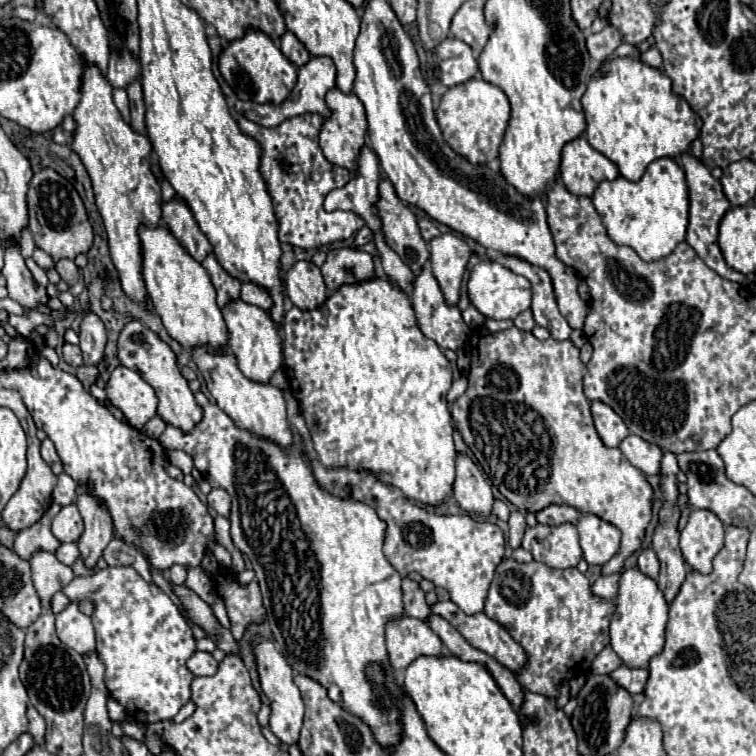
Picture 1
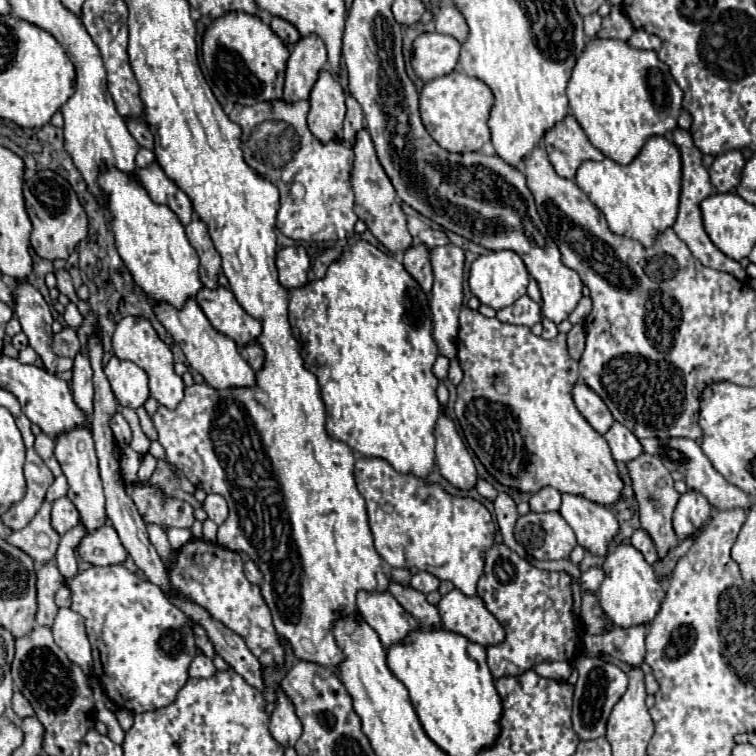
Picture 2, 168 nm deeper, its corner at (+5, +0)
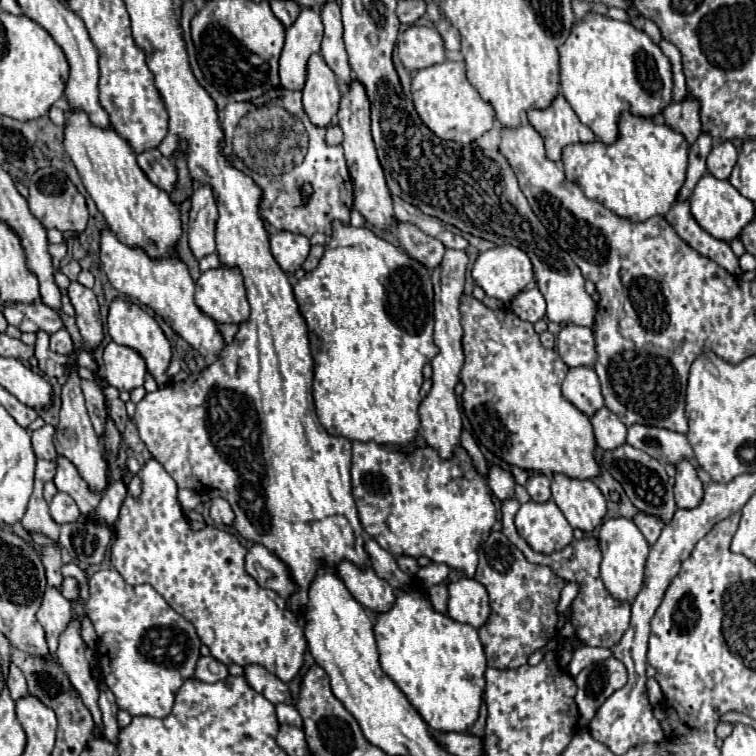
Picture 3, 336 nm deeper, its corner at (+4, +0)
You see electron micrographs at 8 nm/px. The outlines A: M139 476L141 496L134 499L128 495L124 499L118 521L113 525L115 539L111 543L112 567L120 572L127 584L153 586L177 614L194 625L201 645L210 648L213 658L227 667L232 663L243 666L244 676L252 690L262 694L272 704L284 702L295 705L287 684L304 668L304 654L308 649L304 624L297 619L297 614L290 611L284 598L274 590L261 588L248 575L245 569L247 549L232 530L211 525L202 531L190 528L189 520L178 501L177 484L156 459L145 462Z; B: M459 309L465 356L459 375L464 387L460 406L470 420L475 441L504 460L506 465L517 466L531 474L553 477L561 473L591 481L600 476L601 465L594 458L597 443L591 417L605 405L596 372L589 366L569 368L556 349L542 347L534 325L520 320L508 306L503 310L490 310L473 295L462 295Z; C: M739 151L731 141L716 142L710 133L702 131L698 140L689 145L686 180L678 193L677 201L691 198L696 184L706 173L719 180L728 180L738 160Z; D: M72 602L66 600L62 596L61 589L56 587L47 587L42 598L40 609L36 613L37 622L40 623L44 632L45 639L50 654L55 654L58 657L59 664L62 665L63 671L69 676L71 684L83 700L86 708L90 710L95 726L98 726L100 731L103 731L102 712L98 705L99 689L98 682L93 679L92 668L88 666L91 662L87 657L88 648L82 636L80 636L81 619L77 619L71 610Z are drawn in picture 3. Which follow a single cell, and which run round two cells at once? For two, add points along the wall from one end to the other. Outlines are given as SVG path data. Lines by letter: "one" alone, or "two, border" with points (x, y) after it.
A: two, border (243, 667), (247, 663), (258, 663), (287, 683)
B: two, border (569, 368), (561, 383), (561, 393), (590, 417)
C: two, border (716, 142), (705, 159), (708, 172)
D: two, border (73, 615), (58, 636), (55, 653)

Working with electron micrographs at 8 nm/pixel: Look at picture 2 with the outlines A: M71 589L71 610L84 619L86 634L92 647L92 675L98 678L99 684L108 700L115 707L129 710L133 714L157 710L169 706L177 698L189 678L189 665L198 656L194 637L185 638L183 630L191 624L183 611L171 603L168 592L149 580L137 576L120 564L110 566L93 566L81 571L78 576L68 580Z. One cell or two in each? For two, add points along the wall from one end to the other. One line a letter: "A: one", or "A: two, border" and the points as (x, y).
A: one

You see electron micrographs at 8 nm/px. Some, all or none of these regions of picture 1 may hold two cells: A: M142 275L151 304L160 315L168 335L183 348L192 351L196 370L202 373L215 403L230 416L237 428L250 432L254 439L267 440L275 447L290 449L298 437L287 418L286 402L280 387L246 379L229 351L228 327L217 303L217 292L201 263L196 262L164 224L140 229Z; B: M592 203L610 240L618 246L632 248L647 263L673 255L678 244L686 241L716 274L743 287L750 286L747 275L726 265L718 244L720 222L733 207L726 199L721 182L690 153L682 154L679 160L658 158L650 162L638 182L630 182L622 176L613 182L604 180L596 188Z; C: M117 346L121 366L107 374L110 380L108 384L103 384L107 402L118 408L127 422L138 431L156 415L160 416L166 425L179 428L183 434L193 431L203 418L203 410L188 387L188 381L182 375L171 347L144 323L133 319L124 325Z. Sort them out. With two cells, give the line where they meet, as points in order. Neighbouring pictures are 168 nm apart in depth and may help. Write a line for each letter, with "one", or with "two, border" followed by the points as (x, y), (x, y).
A: two, border (191, 350), (194, 347), (201, 346), (213, 354), (227, 351)
B: two, border (679, 160), (685, 175), (689, 199), (685, 240)
C: two, border (121, 365), (134, 369), (153, 389), (157, 397), (157, 414)

